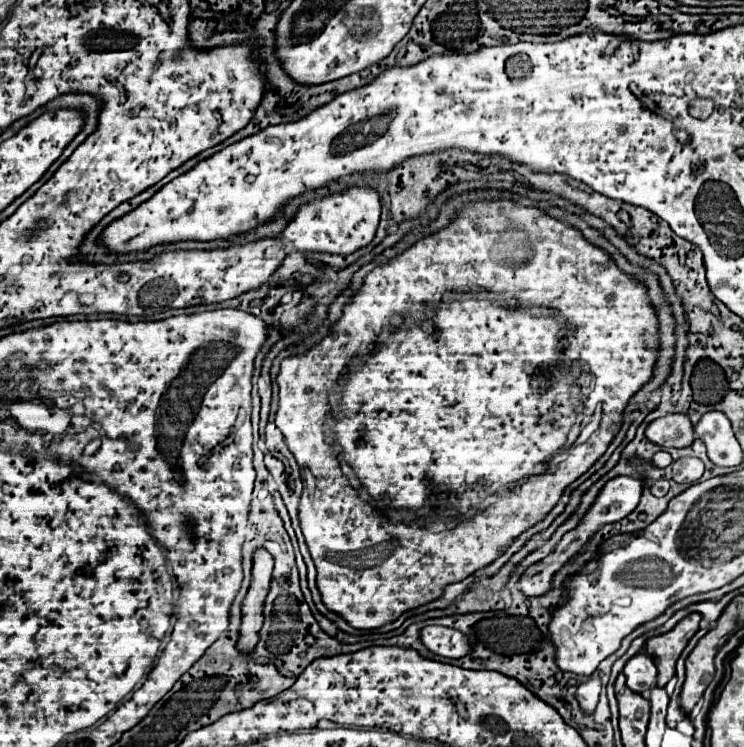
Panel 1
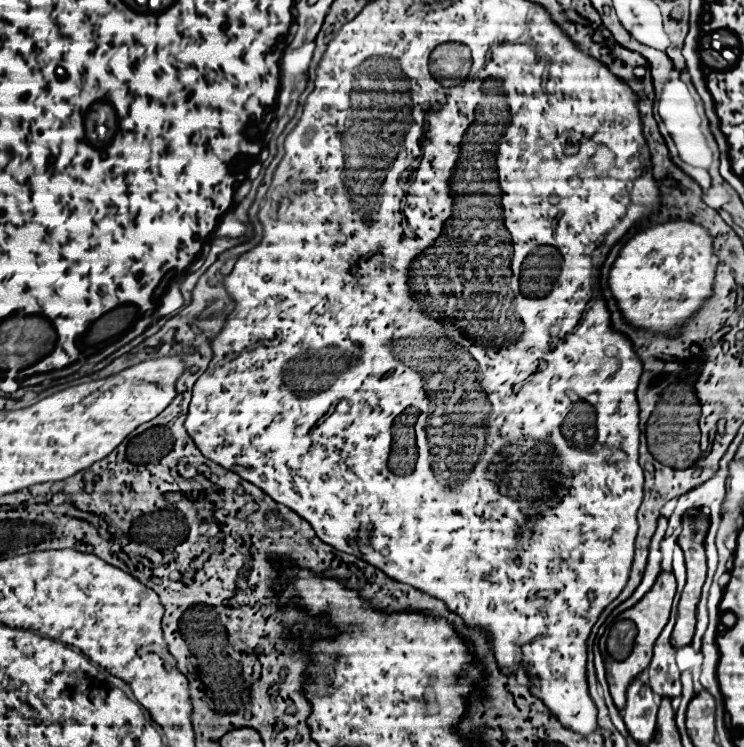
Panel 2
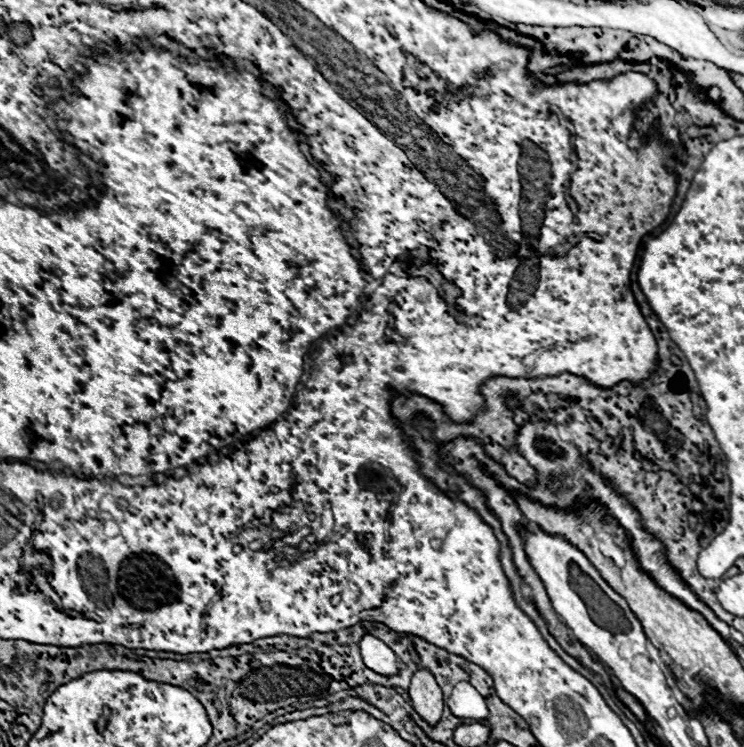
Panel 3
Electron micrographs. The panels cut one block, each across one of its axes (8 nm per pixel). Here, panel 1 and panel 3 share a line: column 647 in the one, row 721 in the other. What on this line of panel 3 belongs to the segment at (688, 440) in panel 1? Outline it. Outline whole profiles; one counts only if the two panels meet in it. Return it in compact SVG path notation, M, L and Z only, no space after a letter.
M420 668L412 674L410 680L410 688L408 688L410 700L414 710L432 726L440 720L442 716L442 708L444 708L444 700L442 700L442 690L434 678L432 672Z

